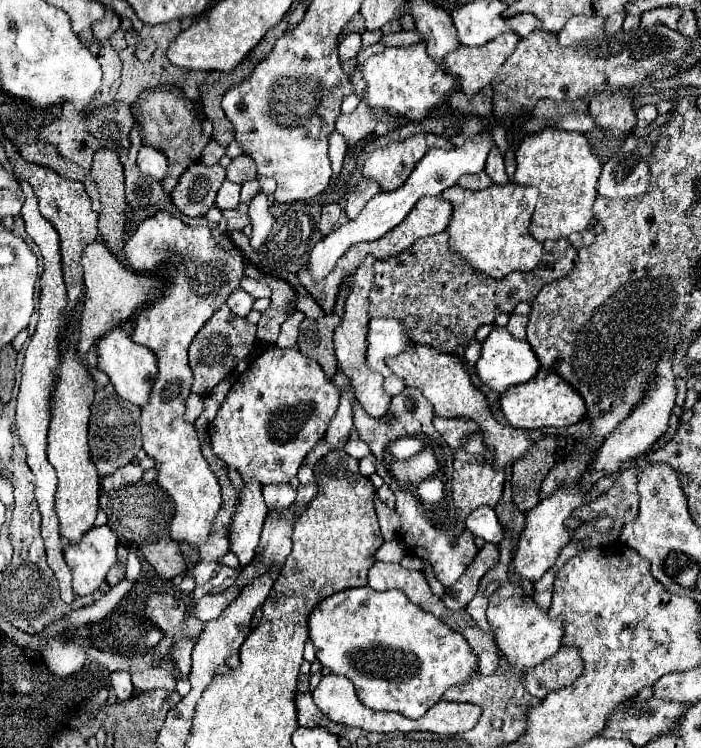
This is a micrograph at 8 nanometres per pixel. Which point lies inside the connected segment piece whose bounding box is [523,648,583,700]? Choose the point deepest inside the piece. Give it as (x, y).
(565, 667)

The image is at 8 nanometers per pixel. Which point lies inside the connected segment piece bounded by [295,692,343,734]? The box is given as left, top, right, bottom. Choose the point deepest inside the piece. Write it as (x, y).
(307, 714)

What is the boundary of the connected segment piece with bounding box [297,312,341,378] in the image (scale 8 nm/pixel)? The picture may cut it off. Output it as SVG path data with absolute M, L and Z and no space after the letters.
M331 312L319 320L305 318L299 326L299 350L305 356L317 360L329 378L337 372L337 360L333 352L333 330L339 320L341 318L335 312Z

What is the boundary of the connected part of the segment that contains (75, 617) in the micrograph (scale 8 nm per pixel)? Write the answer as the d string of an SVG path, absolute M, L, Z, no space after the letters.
M123 578L107 594L103 594L97 602L93 602L91 606L85 606L81 610L71 612L67 616L69 622L71 622L69 628L77 628L77 626L83 626L83 624L95 624L95 622L103 620L117 606L117 602L131 590L131 586L133 586L133 582L127 580L127 578Z

